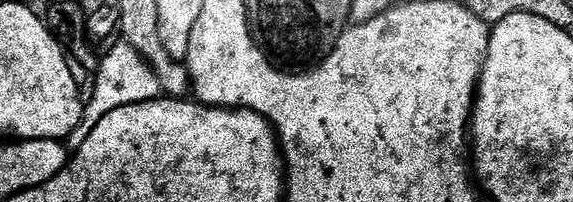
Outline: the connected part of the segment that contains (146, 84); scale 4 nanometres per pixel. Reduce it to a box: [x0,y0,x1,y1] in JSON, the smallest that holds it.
[64,45,162,151]

